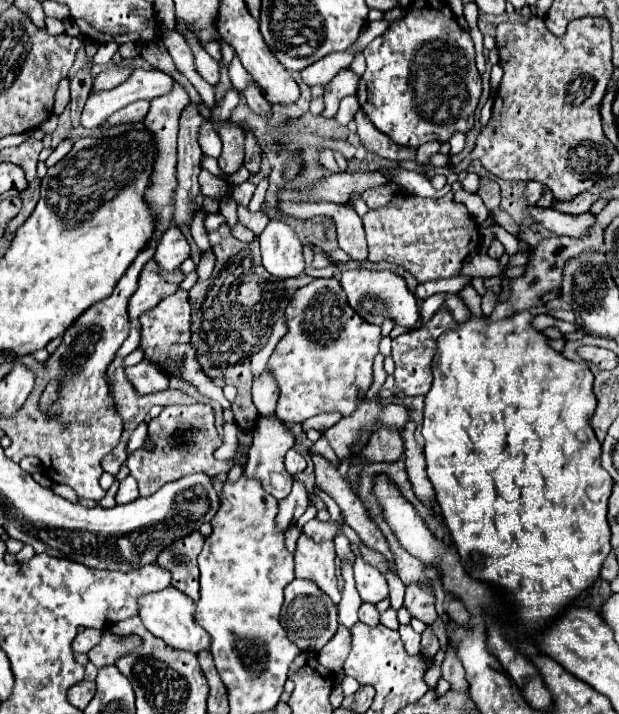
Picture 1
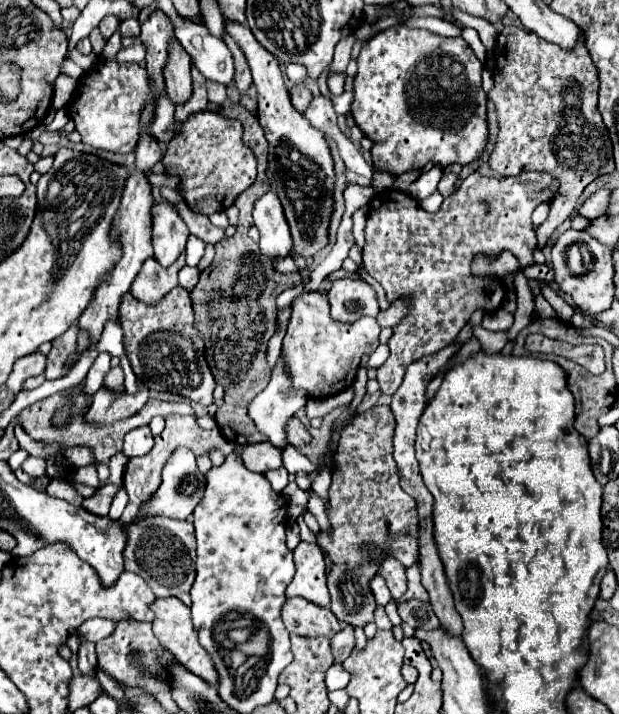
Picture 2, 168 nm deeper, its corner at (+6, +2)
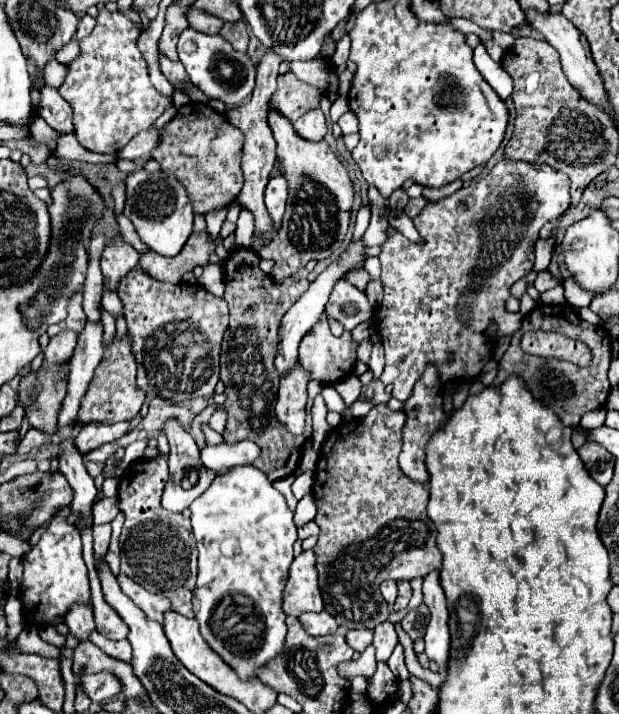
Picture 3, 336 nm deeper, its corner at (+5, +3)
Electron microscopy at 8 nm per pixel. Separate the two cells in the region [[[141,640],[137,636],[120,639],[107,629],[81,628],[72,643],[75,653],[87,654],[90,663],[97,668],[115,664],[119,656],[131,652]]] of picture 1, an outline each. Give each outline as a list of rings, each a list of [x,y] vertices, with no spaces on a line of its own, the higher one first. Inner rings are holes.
[[[81,628],[72,643],[75,653],[88,654],[103,639],[104,629]]]
[[[104,629],[103,639],[88,652],[87,657],[89,662],[97,668],[103,667],[104,664],[115,664],[119,656],[131,652],[140,642],[137,636],[120,639],[109,630]]]

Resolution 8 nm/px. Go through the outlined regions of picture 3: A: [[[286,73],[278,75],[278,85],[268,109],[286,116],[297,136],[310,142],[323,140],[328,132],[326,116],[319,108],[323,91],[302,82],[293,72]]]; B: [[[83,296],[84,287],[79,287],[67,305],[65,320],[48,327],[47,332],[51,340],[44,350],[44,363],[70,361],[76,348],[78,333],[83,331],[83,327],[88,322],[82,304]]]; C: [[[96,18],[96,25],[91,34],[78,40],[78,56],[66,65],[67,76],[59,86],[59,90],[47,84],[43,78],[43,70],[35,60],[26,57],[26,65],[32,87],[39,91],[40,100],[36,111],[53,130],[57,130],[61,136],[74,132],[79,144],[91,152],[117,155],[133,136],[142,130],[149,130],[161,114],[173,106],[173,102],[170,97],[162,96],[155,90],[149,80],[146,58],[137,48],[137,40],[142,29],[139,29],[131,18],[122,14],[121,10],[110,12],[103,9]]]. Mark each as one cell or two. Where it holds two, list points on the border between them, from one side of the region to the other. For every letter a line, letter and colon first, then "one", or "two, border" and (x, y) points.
A: two, border (318, 107), (306, 111), (291, 122)
B: two, border (78, 332), (63, 329), (51, 337)
C: two, border (58, 90), (58, 93), (70, 106), (73, 115), (74, 131)

